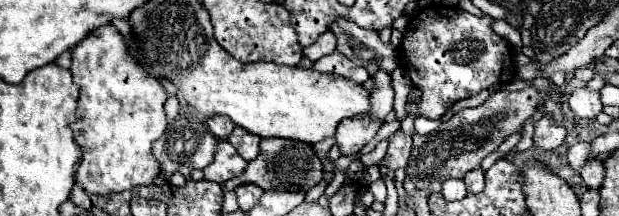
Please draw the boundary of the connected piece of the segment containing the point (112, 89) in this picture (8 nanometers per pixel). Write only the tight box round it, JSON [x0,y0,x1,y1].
[72,25,168,195]

